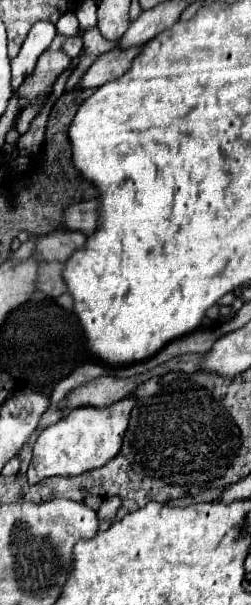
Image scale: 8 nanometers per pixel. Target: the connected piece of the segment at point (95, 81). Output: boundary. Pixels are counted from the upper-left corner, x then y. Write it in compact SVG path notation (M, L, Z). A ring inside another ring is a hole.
M139 47L127 49L127 51L115 49L115 51L99 55L95 59L95 63L83 73L79 87L81 89L95 89L95 87L99 87L111 79L121 77L129 69L129 65L137 53L139 53Z

